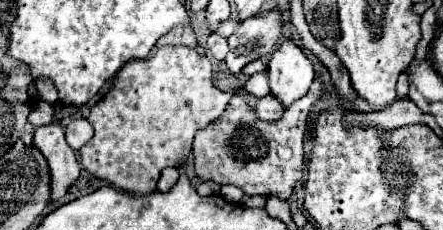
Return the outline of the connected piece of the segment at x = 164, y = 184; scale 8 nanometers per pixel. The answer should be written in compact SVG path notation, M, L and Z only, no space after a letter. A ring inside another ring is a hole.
M164 169L158 179L158 191L168 191L178 181L178 169Z

